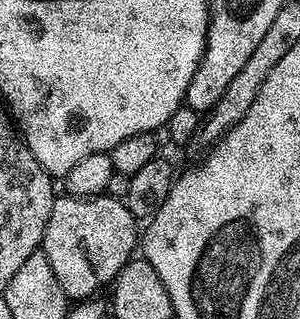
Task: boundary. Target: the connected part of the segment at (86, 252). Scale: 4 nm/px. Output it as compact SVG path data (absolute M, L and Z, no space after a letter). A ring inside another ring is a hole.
M67 193L53 198L50 221L44 230L42 249L46 253L46 261L50 261L50 269L54 269L54 277L58 277L58 285L68 295L69 300L83 301L101 294L100 290L116 282L118 273L133 258L138 247L138 220L130 213L130 209L122 199L114 199L105 193L93 195L90 199L78 199Z

